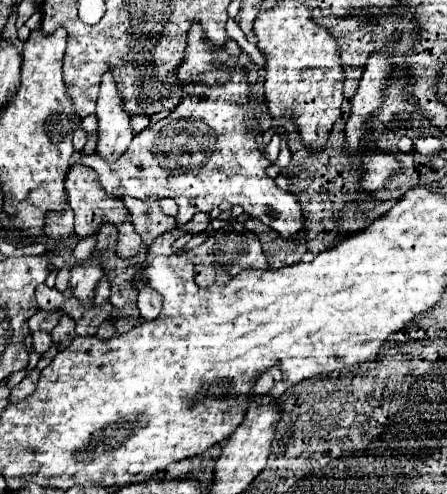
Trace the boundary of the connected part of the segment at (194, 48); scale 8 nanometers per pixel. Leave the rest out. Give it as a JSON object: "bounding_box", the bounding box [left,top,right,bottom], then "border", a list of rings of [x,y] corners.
{"bounding_box":[176,22,252,84],"border":[[[192,22],[188,30],[188,42],[186,42],[186,58],[176,68],[176,76],[180,82],[186,84],[226,84],[226,80],[232,80],[232,72],[250,72],[252,58],[242,52],[238,56],[230,56],[226,48],[218,48],[206,38],[206,32],[202,30],[200,22]]]}

